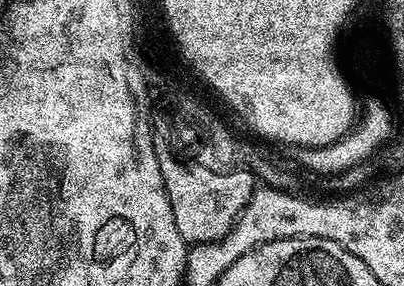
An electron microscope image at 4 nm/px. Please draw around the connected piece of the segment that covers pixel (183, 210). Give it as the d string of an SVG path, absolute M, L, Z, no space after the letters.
M154 146L154 152L159 160L165 191L171 200L171 216L175 216L179 236L183 236L186 244L220 242L251 200L255 189L254 171L247 168L243 172L227 172L227 176L217 177L206 170L185 170L185 166L177 166L173 158L165 154L165 146Z

